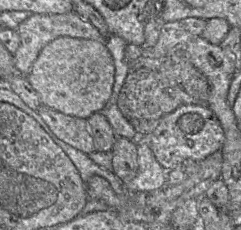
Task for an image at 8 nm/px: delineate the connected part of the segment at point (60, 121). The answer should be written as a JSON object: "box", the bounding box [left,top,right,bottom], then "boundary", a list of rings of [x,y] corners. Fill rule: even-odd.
{"box":[36,105,95,154],"boundary":[[[44,105],[36,111],[57,138],[85,154],[95,151],[87,119],[66,115]]]}

